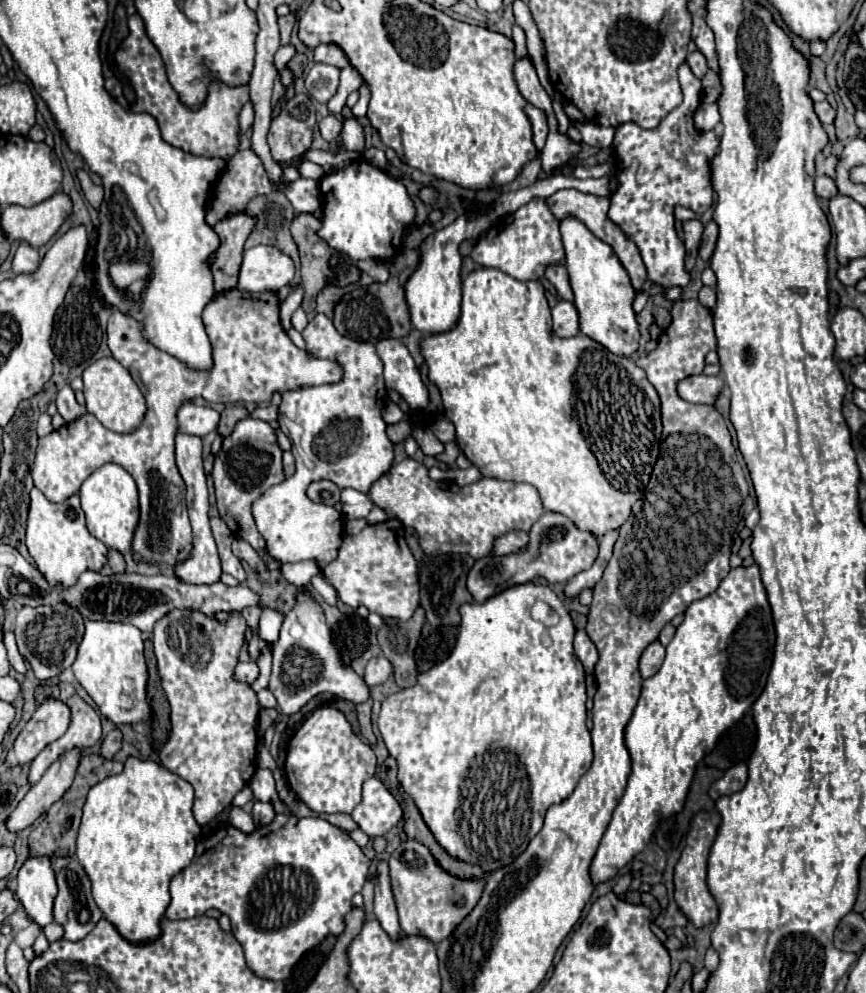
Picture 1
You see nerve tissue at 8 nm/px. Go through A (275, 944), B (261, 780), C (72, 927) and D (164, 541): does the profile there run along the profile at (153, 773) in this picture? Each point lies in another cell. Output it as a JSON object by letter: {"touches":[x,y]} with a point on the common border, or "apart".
{"A":{"touches":[177,874]},"B":"apart","C":{"touches":[91,885]},"D":"apart"}

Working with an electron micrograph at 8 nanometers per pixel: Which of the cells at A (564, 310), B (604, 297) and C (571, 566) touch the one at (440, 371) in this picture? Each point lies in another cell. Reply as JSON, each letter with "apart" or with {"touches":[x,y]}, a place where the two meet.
{"A":{"touches":[554,331]},"B":{"touches":[603,346]},"C":{"touches":[572,522]}}

